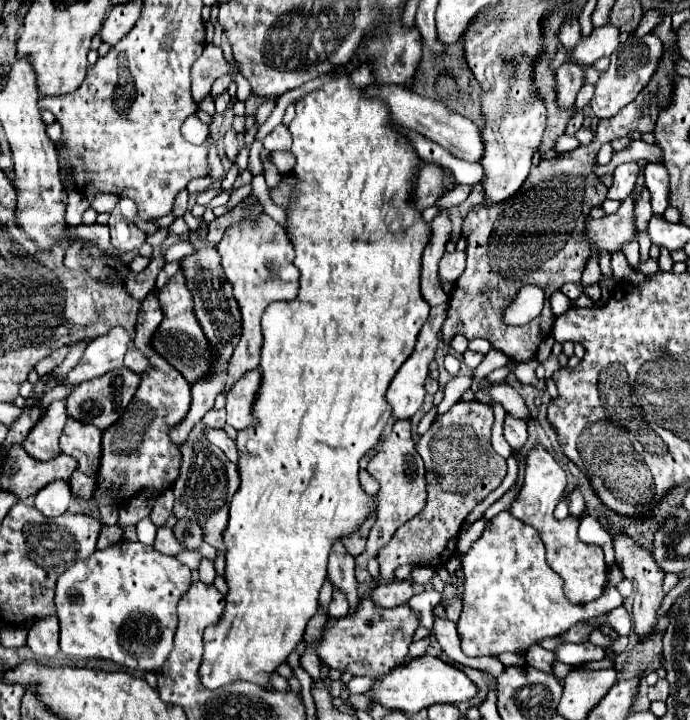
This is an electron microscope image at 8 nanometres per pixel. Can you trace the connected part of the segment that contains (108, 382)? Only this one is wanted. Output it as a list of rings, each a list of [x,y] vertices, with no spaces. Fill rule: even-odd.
[[[122,366],[122,370],[114,370],[114,374],[106,374],[100,378],[94,378],[90,382],[82,382],[76,390],[72,390],[72,394],[66,398],[66,408],[70,418],[86,422],[86,424],[94,424],[96,428],[104,430],[110,424],[114,424],[122,414],[122,410],[128,406],[128,402],[134,396],[134,390],[138,388],[140,382],[140,374],[132,372],[130,368]]]

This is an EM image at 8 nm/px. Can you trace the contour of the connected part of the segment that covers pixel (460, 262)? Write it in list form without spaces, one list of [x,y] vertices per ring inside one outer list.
[[[452,252],[452,254],[444,254],[438,266],[438,278],[442,278],[442,282],[456,282],[458,276],[462,274],[466,266],[466,254],[464,252]]]

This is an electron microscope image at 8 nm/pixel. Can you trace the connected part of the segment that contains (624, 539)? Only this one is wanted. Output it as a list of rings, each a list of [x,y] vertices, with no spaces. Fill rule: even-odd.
[[[606,524],[606,530],[608,534],[612,536],[612,546],[614,546],[614,552],[616,552],[616,566],[624,572],[624,578],[636,582],[636,596],[634,596],[634,612],[632,612],[632,620],[634,620],[634,630],[638,634],[638,640],[644,640],[654,624],[656,624],[656,610],[664,598],[662,594],[662,580],[664,580],[664,574],[662,570],[656,566],[652,554],[634,538],[622,534],[622,532],[614,532],[612,524]]]

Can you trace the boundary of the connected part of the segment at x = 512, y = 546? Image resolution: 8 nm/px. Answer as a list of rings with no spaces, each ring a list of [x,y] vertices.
[[[500,512],[488,522],[482,536],[464,554],[462,568],[466,586],[458,634],[466,656],[528,650],[542,638],[558,636],[578,620],[596,618],[624,602],[614,586],[606,586],[602,598],[584,606],[570,604],[562,592],[562,578],[558,578],[544,560],[544,542],[540,534],[508,512]]]

